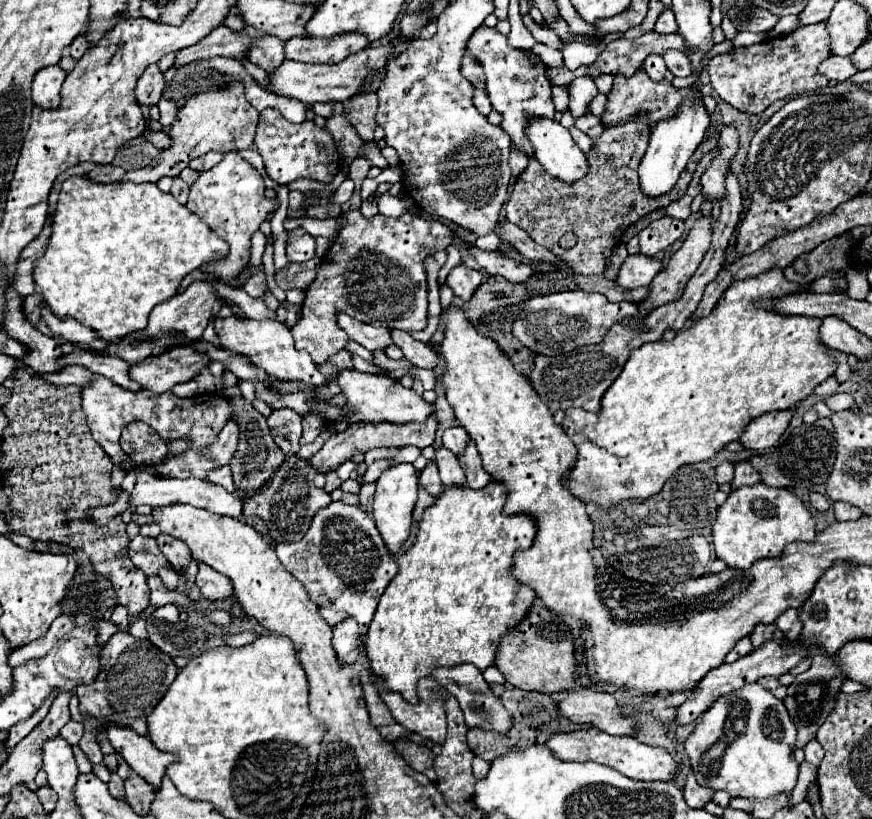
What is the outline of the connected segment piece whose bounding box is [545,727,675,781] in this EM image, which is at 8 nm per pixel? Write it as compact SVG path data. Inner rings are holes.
M597 727L589 729L579 729L579 731L569 731L569 733L553 733L547 741L545 747L553 751L553 755L561 761L595 761L601 765L607 765L621 775L629 779L639 779L639 781L669 781L675 775L675 761L673 757L661 749L661 747L649 747L635 737L613 737Z

